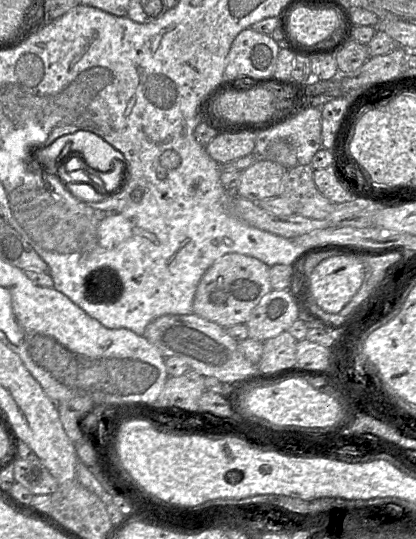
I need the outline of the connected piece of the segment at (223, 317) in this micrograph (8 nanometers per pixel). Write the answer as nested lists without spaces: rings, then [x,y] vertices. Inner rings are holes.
[[[229,253],[217,259],[200,279],[194,299],[193,313],[223,328],[245,324],[261,299],[271,292],[270,266],[260,260]]]

